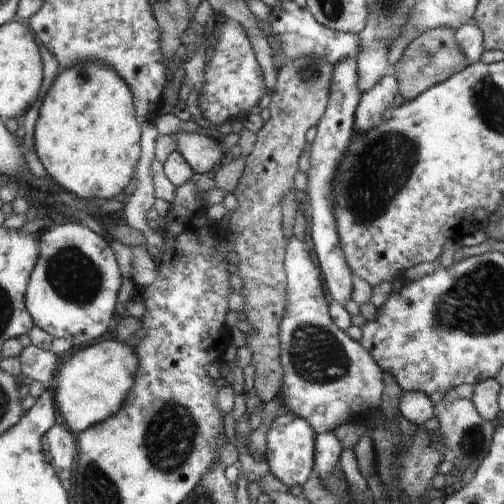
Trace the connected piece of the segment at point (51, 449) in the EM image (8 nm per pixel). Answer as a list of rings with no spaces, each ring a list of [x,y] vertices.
[[[54,424],[47,432],[47,450],[57,475],[66,488],[73,488],[73,472],[78,446],[76,434],[70,432],[65,424]]]

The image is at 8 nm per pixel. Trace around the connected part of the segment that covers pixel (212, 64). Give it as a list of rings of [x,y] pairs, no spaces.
[[[224,18],[218,34],[216,50],[205,62],[204,86],[200,98],[197,98],[201,116],[216,128],[230,118],[246,118],[254,108],[258,108],[258,104],[262,104],[262,100],[266,100],[266,96],[270,96],[270,88],[266,88],[266,68],[262,68],[262,60],[258,60],[254,40],[248,38],[246,28],[236,20]]]

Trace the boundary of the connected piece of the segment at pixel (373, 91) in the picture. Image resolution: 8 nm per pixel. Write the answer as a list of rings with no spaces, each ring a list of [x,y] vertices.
[[[391,74],[382,75],[382,78],[372,85],[370,90],[361,92],[360,100],[355,112],[354,125],[359,130],[370,130],[372,118],[386,108],[392,108],[392,100],[396,94],[396,81]]]

